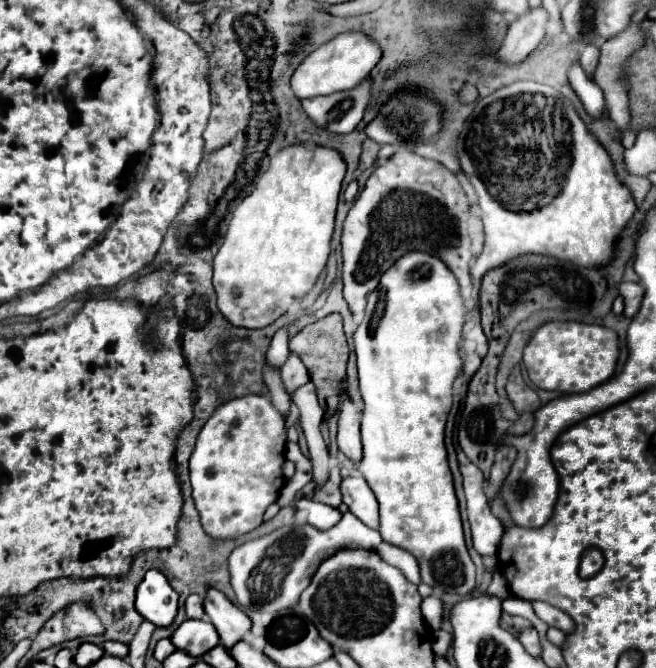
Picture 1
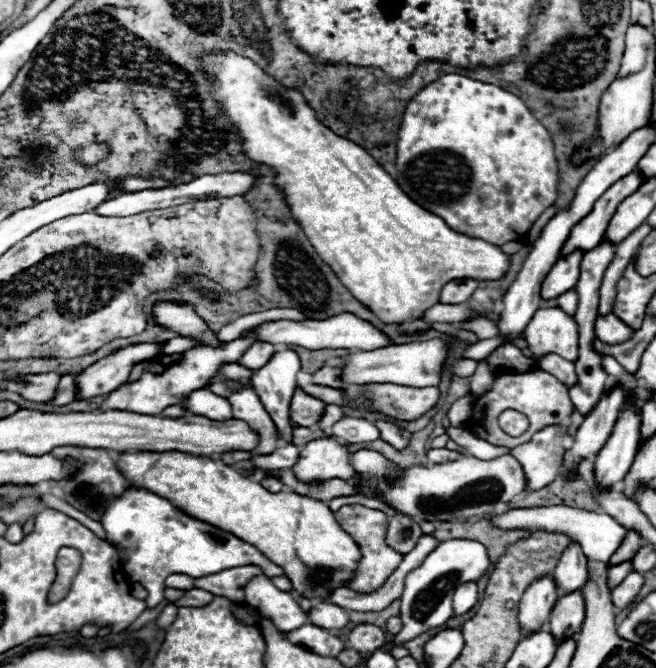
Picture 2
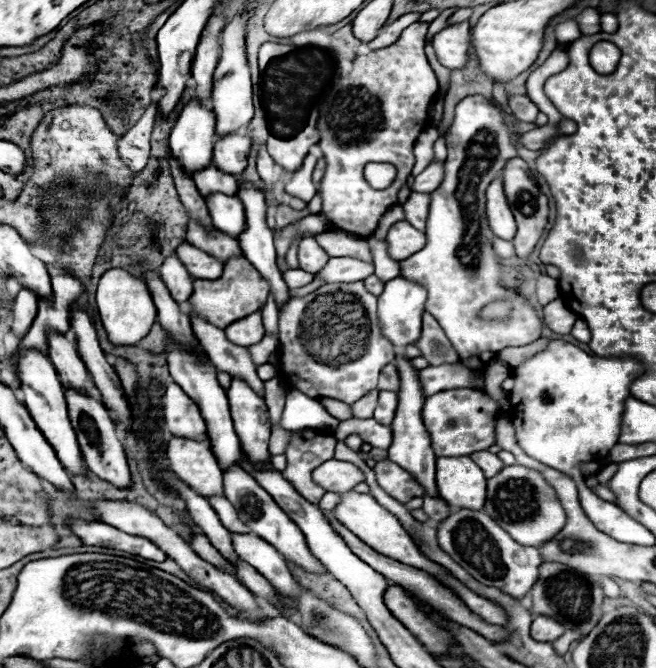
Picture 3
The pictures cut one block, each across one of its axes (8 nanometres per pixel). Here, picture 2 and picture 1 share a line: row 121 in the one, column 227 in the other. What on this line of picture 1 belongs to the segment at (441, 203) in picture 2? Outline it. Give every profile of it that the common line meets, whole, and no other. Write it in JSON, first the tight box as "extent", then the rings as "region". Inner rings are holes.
{"extent":[190,394,286,540],"region":[[[250,394],[244,398],[230,400],[216,408],[216,412],[208,418],[204,428],[200,430],[196,448],[190,456],[192,498],[200,512],[200,520],[206,534],[224,540],[238,538],[262,524],[266,508],[278,498],[284,486],[284,474],[282,474],[282,464],[286,460],[284,446],[286,446],[284,418],[278,410],[274,410],[268,396]]]}

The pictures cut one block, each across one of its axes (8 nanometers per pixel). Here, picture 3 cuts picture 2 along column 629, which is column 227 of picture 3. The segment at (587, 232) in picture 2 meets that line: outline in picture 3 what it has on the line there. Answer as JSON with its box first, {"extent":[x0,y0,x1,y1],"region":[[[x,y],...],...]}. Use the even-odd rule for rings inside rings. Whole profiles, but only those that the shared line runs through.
{"extent":[194,166,238,198],"region":[[[208,166],[200,172],[196,172],[194,174],[194,184],[196,184],[198,192],[202,194],[202,198],[208,198],[214,192],[222,192],[226,196],[236,196],[236,192],[238,192],[236,176],[224,174],[214,166]]]}

